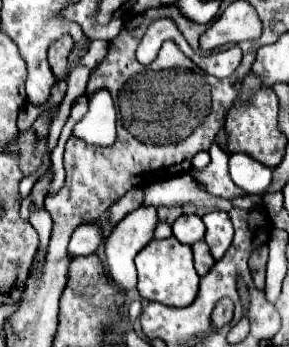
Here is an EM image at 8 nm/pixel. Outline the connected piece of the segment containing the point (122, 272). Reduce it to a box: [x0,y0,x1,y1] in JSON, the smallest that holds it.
[106,206,158,290]

